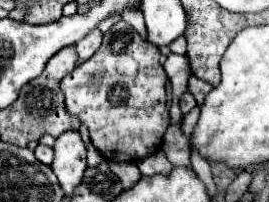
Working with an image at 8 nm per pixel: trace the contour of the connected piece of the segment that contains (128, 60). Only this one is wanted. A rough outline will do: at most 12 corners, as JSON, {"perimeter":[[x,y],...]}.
{"perimeter":[[119,20],[61,80],[105,160],[161,148],[157,46]]}

